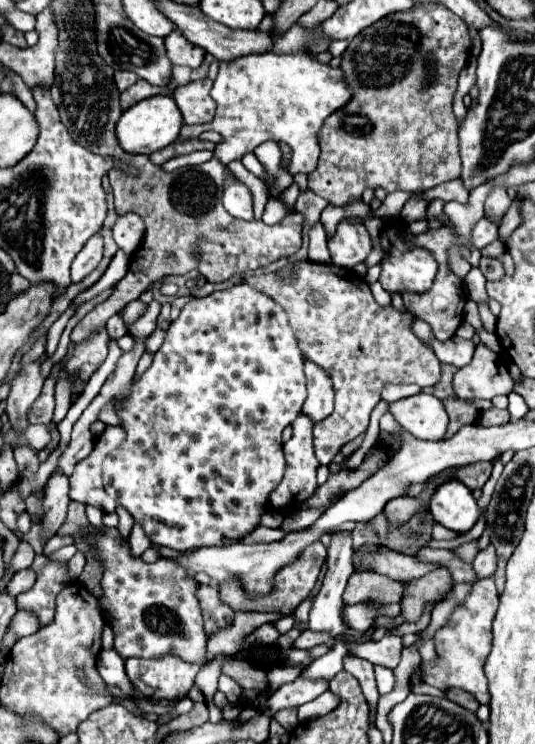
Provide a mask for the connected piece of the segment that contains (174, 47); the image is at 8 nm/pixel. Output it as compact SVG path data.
M172 31L166 37L166 51L168 51L168 59L172 59L174 65L186 65L196 69L204 61L204 51L188 43L188 39L180 35L180 31Z

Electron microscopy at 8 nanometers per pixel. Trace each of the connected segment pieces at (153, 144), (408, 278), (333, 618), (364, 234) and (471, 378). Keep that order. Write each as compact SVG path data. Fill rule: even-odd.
M154 95L150 99L144 99L136 105L132 105L130 109L126 109L116 125L116 135L118 135L118 143L124 151L128 153L154 153L170 143L174 143L180 135L184 121L182 121L182 113L176 107L174 99L168 95Z
M390 221L382 231L380 231L380 247L384 251L382 259L380 259L380 285L392 295L392 293L406 293L406 291L412 291L412 293L426 293L430 291L432 283L434 283L434 277L436 277L436 271L438 271L438 263L434 259L434 255L424 249L424 247L418 247L414 243L414 233L410 233L406 229L406 225L402 221Z
M332 539L328 547L328 571L322 581L322 589L314 599L308 629L318 633L330 633L332 637L342 635L346 631L340 609L344 607L342 593L348 577L354 573L352 567L352 541Z
M342 219L336 233L328 237L328 249L334 265L350 269L372 253L372 239L362 223Z
M484 343L476 345L472 363L456 372L452 384L458 399L492 399L496 395L508 395L514 389L504 357Z

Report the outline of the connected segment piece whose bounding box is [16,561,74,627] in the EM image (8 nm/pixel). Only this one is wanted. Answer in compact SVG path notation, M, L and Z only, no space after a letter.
M48 561L48 565L38 573L34 587L16 595L16 609L32 613L38 619L40 627L48 625L54 615L54 599L58 591L70 581L74 579L68 575L66 563Z

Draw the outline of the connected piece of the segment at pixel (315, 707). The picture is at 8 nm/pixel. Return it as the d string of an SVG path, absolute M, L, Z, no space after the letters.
M330 691L322 693L320 697L316 697L314 701L310 703L304 703L300 709L298 709L298 719L300 721L310 721L310 719L316 719L316 717L322 717L326 713L330 713L334 707L336 707L336 695L332 695Z

